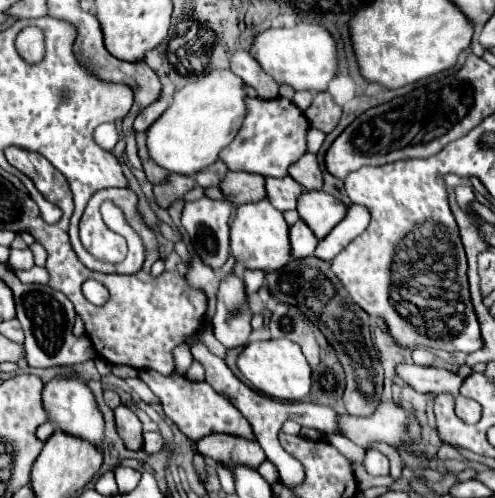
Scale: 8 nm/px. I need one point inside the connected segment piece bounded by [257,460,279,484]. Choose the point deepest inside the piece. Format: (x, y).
(267, 470)

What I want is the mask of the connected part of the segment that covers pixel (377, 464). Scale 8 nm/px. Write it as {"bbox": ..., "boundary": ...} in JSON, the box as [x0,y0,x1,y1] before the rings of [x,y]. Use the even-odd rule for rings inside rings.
{"bbox":[365,450,389,476],"boundary":[[[367,450],[365,456],[365,468],[373,476],[387,476],[389,474],[389,460],[377,450]]]}

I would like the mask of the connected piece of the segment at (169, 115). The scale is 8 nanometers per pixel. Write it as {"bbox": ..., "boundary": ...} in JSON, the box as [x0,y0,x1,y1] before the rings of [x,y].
{"bbox":[147,70,247,176],"boundary":[[[231,70],[211,72],[209,76],[189,82],[175,92],[173,104],[165,110],[165,116],[147,130],[149,156],[169,172],[187,176],[211,166],[219,152],[237,136],[247,112],[245,98],[245,82]]]}

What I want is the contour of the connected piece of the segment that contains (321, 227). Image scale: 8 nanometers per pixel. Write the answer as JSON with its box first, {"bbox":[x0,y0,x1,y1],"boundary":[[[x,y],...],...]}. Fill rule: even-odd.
{"bbox":[297,190,347,240],"boundary":[[[323,190],[303,192],[297,204],[299,216],[307,222],[307,226],[315,232],[319,240],[323,240],[331,232],[331,228],[345,218],[347,208],[347,204],[343,204],[341,200],[333,198]]]}

